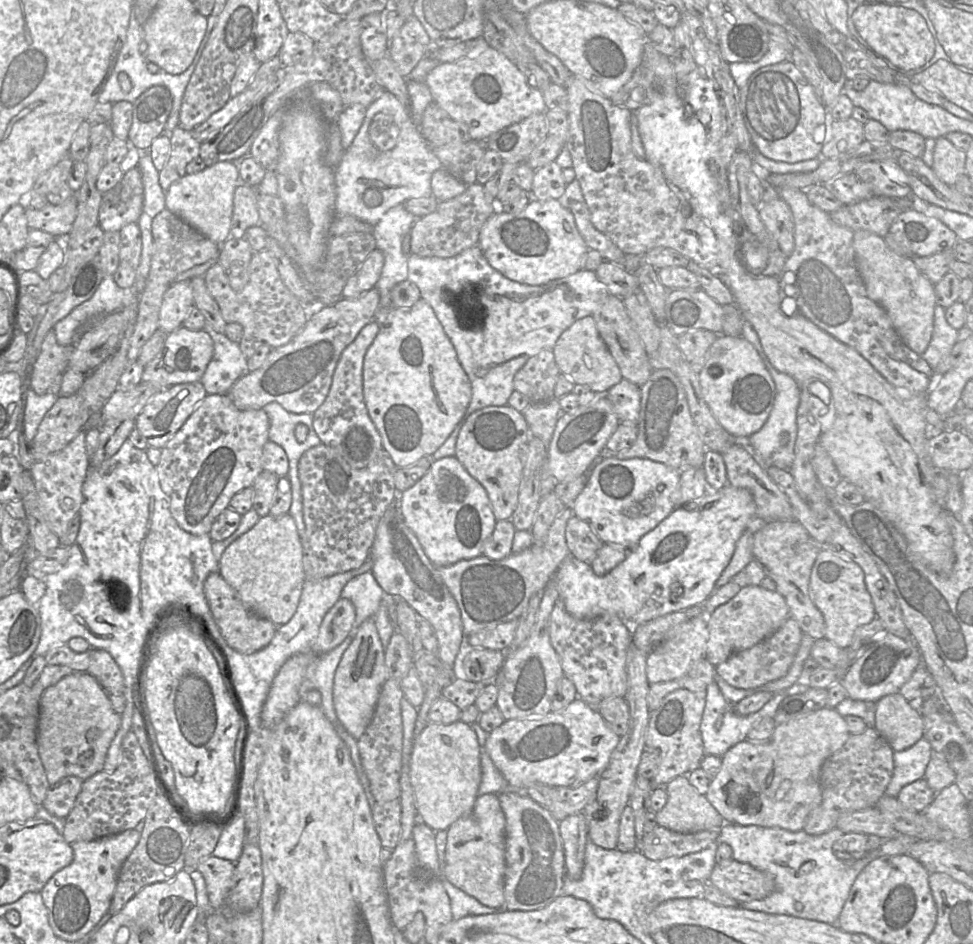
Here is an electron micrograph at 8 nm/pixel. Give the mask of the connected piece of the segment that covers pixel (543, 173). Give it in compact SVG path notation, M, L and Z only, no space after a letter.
M551 162L535 170L530 194L539 201L549 199L562 201L566 185L563 169L555 162Z

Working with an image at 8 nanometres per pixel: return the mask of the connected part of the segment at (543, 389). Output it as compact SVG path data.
M543 350L529 358L515 374L514 389L525 395L531 403L546 402L553 399L555 385L560 374L552 350Z

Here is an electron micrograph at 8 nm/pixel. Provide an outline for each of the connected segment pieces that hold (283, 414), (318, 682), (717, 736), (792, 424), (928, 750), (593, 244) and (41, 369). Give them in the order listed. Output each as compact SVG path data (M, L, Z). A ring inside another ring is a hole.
M277 402L268 403L263 407L263 410L265 411L269 418L270 423L268 436L269 440L281 446L288 457L289 470L287 477L291 485L292 494L292 502L289 509L289 515L295 521L297 531L303 545L303 540L306 539L306 528L303 519L303 497L302 497L302 486L298 474L298 463L304 452L306 452L310 448L319 446L320 444L322 444L322 442L319 439L313 427L313 416L312 416L313 414L310 413L295 414L288 412ZM299 424L304 424L308 428L307 438L303 442L298 441L295 435L296 427Z
M353 629L350 635L338 646L319 657L317 661L311 664L307 671L306 679L300 688L300 694L303 701L303 695L313 689L321 693L321 708L329 721L339 723L334 704L333 704L333 684L335 672L343 657L344 652L351 644L356 629Z
M805 677L802 678L800 683L793 685L783 692L774 694L773 697L759 711L747 716L739 716L735 714L733 712L733 704L729 703L725 699L718 685L715 682L712 682L712 684L710 684L705 690L706 703L700 725L705 754L721 757L735 744L748 739L749 731L763 718L775 717L779 705L785 698L793 695L804 694L811 689L804 679Z
M745 321L743 324L741 337L751 343L757 350L765 364L766 369L773 379L776 388L776 399L765 424L760 430L752 434L747 439L747 449L752 453L754 459L760 464L760 466L766 469L772 465L767 461L771 458L772 454L781 454L781 452L786 448L789 439L792 439L792 442L795 442L796 440L796 417L797 409L801 400L801 391L793 378L773 367L763 351L757 332L748 321Z
M925 737L907 749L894 751L894 771L885 795L897 797L905 785L924 778L932 751L931 744Z
M585 202L565 203L575 218L575 224L589 249L597 250L605 261L621 265L625 253L605 234L595 228Z
M52 330L47 333L30 373L30 388L37 395L49 393L56 377L68 368L72 351L73 344L62 346L57 342Z

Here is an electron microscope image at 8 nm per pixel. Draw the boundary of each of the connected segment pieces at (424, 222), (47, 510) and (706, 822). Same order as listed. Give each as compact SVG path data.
M468 185L462 194L440 201L434 212L414 223L409 235L410 253L420 257L450 258L477 245L482 227L496 213L496 205L497 199L486 191L484 185Z
M81 432L61 451L36 458L30 469L40 502L51 529L60 538L68 533L71 520L83 503L82 486L90 471L90 456L85 448L85 434Z
M678 776L664 786L668 799L665 806L656 813L658 826L679 833L696 833L711 829L720 829L726 822L721 814L711 805L705 795L693 787L687 776Z

